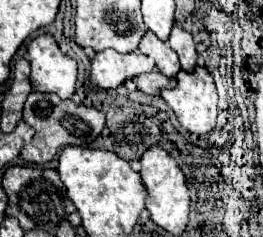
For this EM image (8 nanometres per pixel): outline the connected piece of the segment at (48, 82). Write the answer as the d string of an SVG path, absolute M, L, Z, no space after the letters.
M42 33L28 43L28 57L32 65L30 81L36 91L56 93L68 99L76 85L76 61L62 55L56 39L50 33Z

